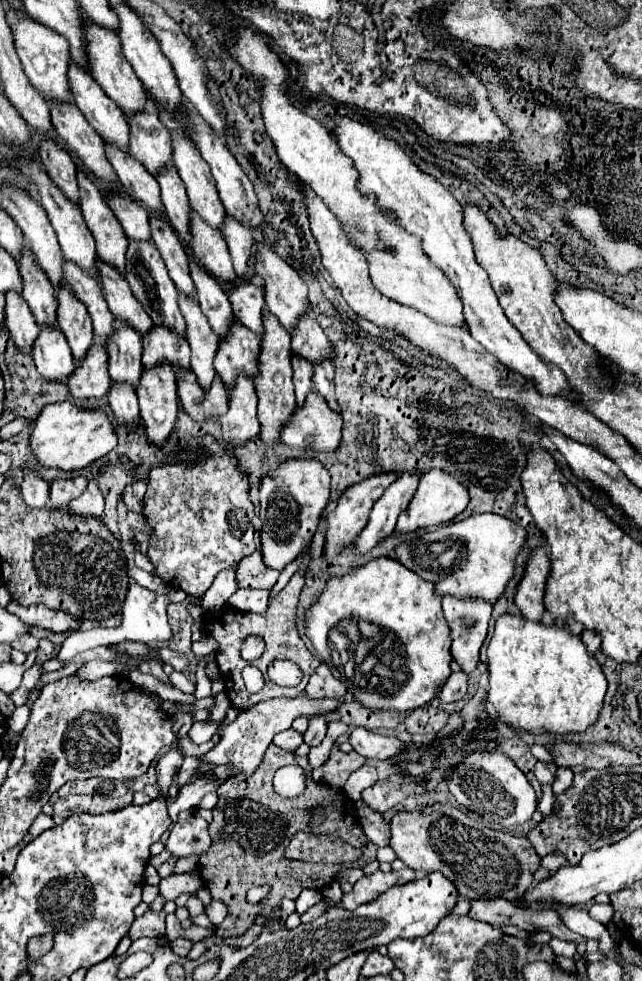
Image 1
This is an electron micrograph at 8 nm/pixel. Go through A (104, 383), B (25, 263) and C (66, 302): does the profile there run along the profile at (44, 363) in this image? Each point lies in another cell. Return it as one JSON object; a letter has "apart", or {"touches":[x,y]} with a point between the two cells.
{"A":{"touches":[71,375]},"B":{"touches":[49,326]},"C":{"touches":[68,345]}}

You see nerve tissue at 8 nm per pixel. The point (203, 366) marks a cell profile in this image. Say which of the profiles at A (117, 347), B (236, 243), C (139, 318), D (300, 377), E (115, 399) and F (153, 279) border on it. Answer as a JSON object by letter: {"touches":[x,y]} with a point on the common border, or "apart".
{"A":"apart","B":"apart","C":"apart","D":"apart","E":"apart","F":{"touches":[181,314]}}

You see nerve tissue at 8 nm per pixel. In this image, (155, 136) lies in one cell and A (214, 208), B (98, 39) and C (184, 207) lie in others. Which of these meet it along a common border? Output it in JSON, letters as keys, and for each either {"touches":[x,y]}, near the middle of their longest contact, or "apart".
{"A":{"touches":[171,148]},"B":{"touches":[139,113]},"C":{"touches":[163,169]}}

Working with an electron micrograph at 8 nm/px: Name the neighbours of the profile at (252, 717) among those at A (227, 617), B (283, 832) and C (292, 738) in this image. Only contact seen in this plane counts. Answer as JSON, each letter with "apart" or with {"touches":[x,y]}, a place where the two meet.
{"A":{"touches":[272,698]},"B":{"touches":[257,765]},"C":{"touches":[280,732]}}

